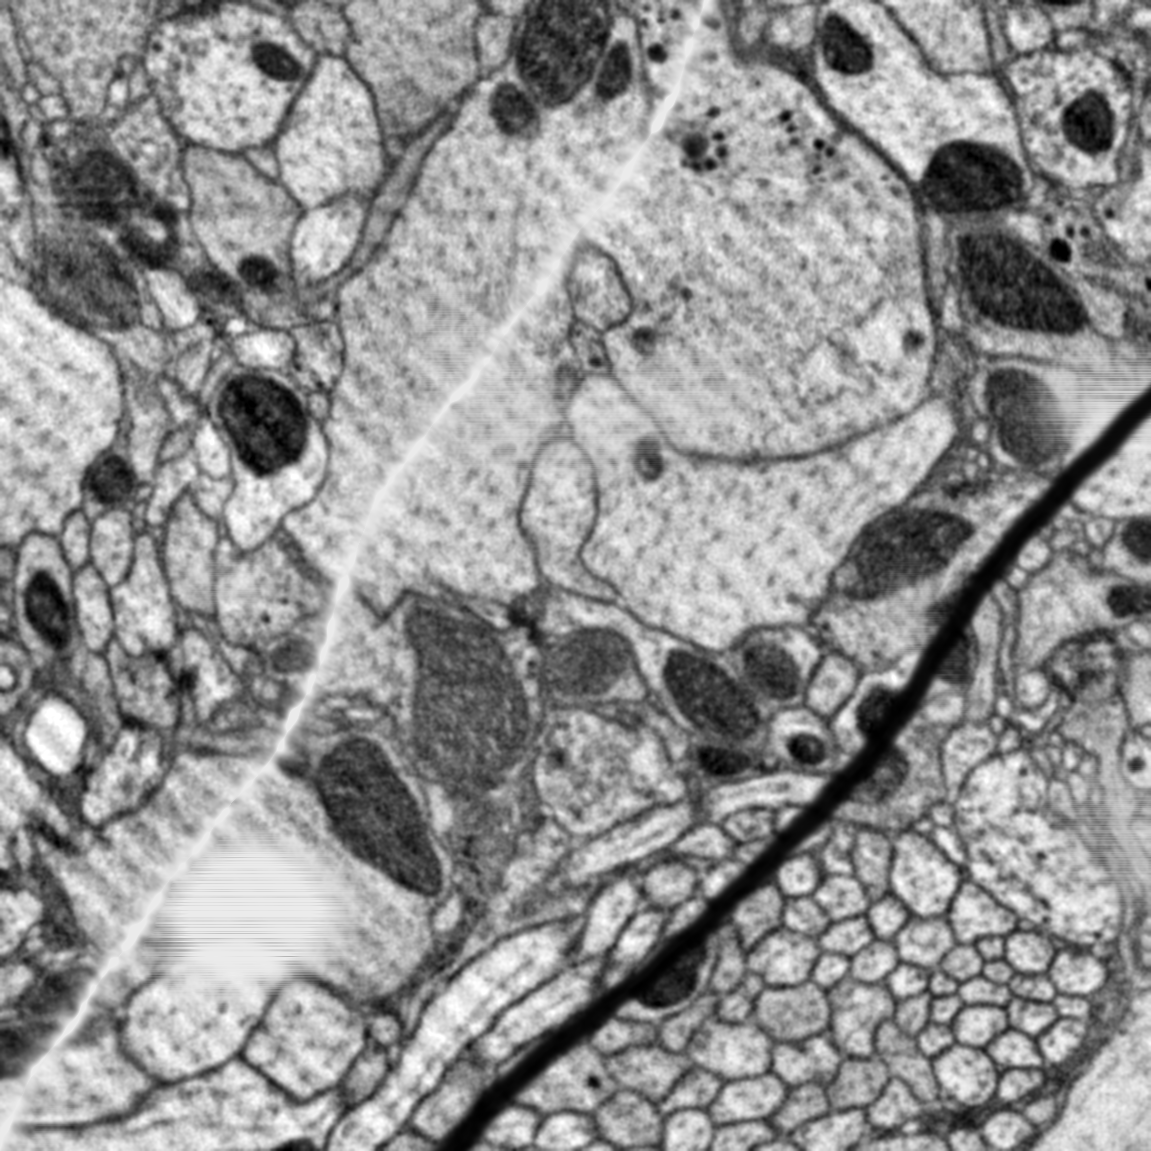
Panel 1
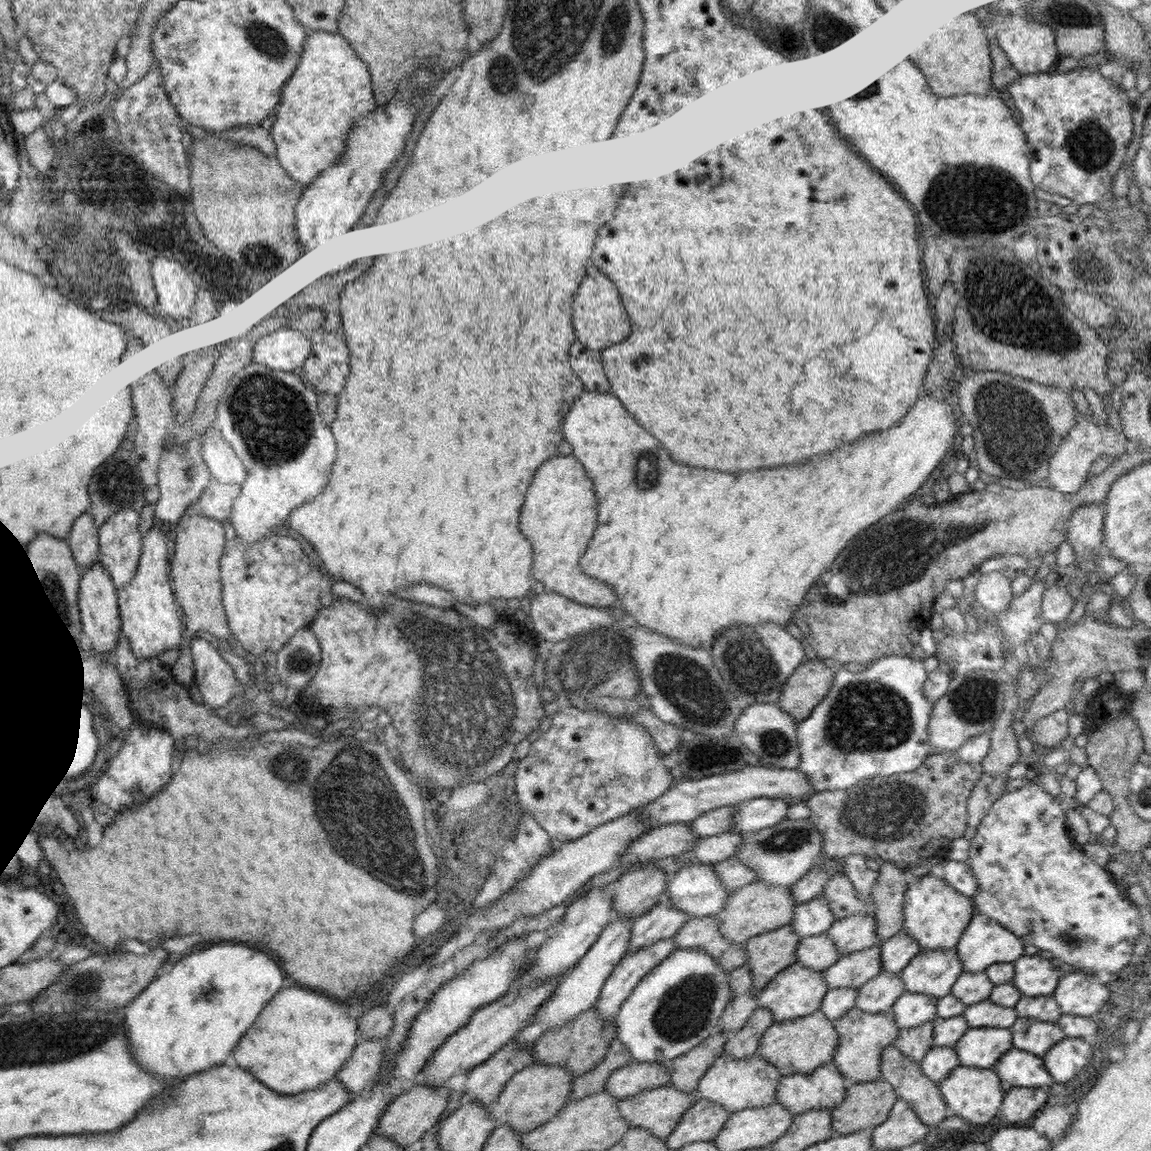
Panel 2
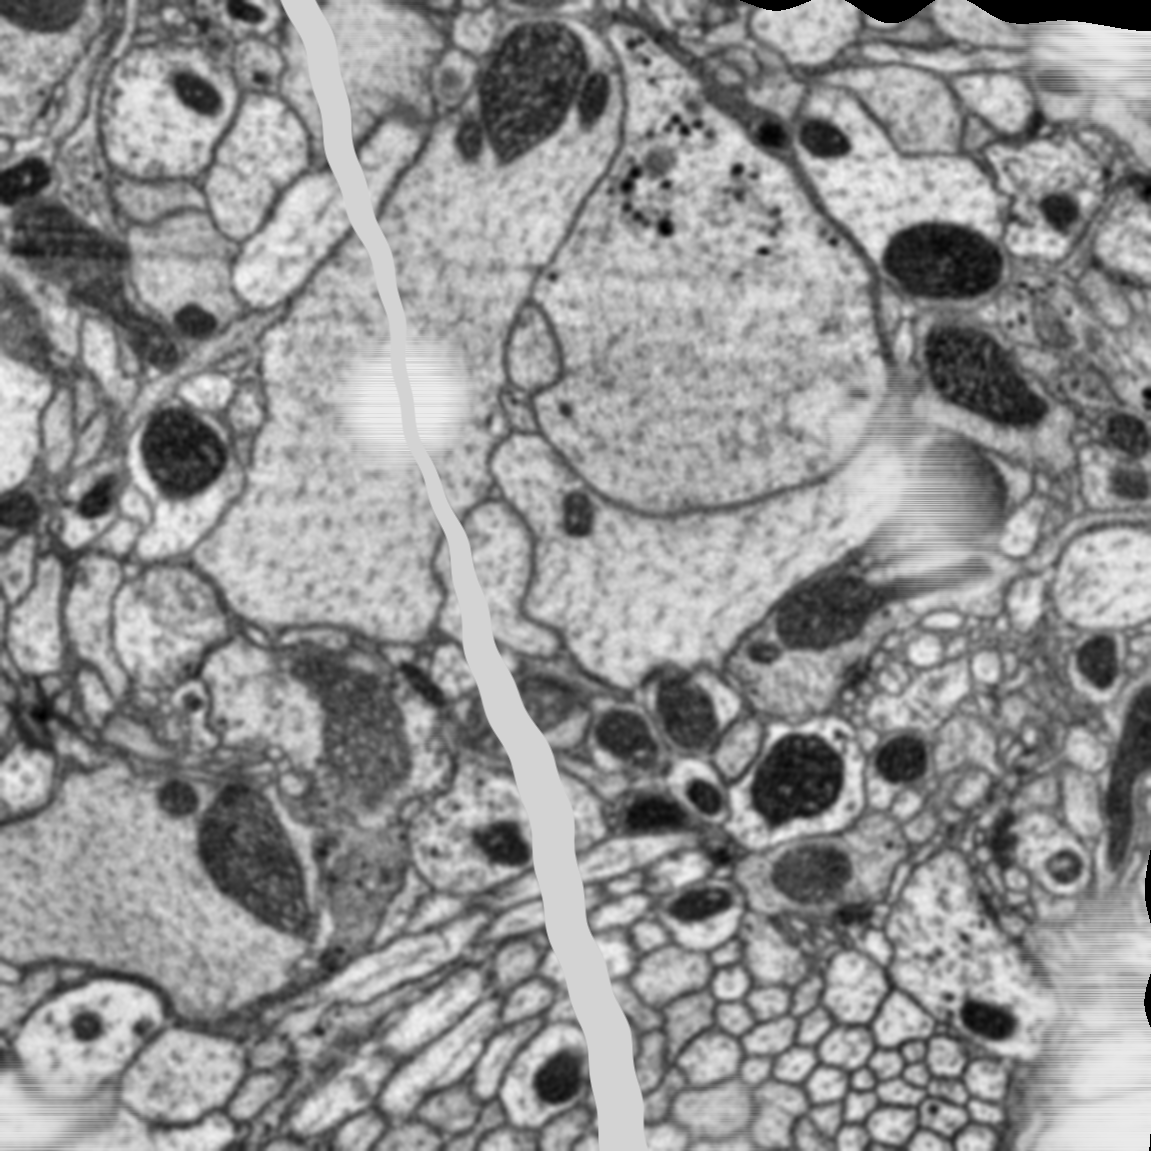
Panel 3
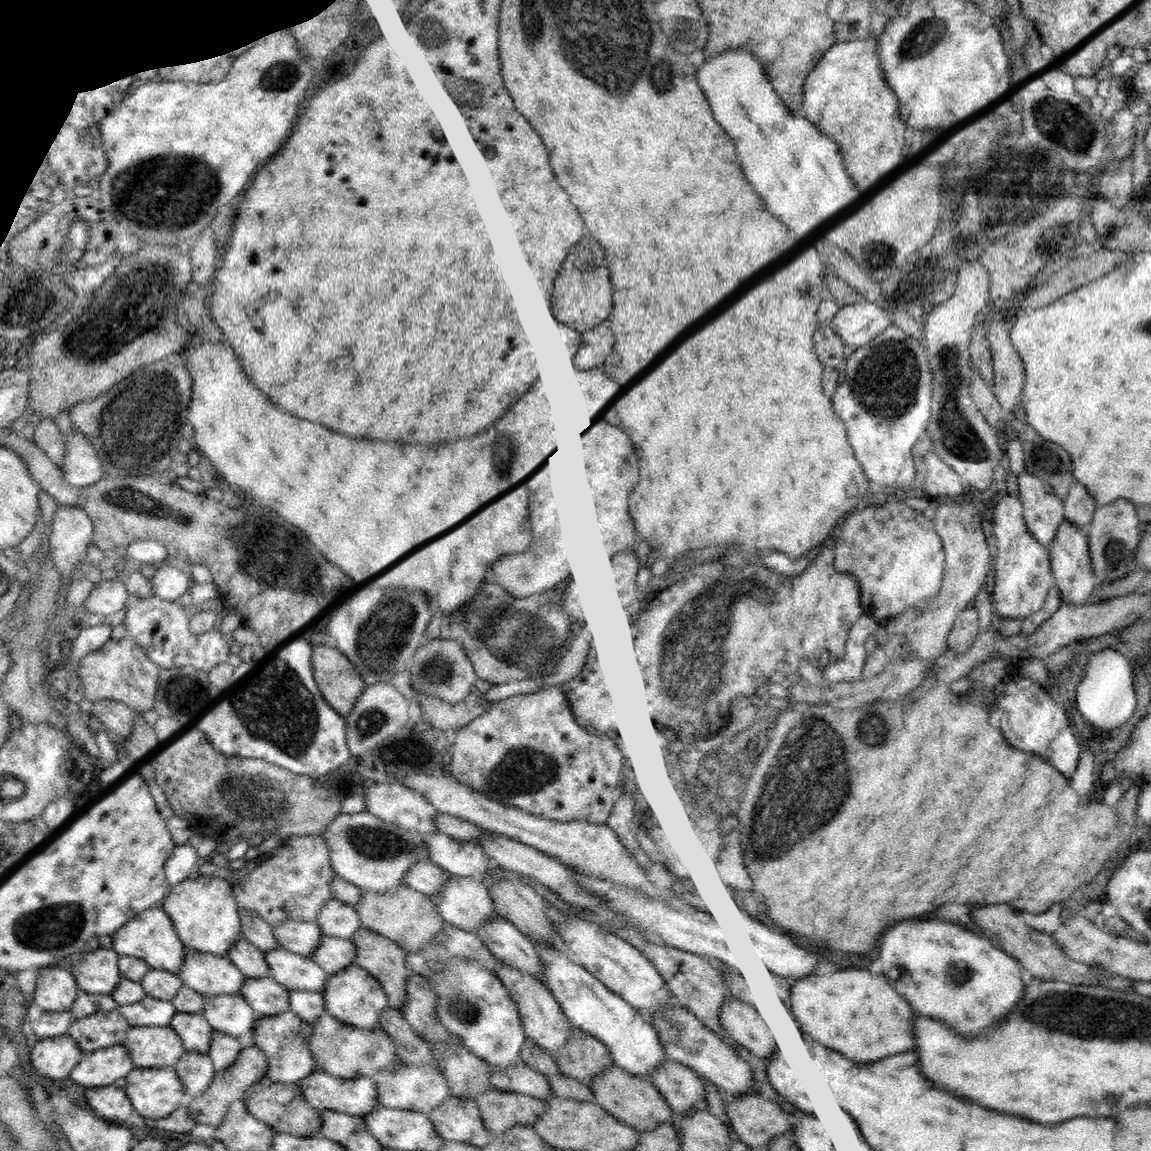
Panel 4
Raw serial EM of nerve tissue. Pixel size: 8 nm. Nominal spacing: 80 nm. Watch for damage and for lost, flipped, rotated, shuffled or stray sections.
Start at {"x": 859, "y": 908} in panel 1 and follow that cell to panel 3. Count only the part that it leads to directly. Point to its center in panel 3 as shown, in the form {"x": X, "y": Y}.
{"x": 766, "y": 1003}

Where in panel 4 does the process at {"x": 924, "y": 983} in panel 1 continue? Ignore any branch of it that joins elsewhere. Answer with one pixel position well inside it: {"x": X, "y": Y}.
{"x": 230, "y": 1015}

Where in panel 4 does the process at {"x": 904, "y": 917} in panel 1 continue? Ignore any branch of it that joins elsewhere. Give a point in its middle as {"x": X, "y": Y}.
{"x": 250, "y": 961}

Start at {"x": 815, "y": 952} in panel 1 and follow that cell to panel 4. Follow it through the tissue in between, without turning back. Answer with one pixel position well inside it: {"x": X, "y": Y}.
{"x": 354, "y": 997}

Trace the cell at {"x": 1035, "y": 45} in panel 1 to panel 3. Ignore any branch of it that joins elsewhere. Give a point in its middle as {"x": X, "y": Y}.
{"x": 1004, "y": 100}

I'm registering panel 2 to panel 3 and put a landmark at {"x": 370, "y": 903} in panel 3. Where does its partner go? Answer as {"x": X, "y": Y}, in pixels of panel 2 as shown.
{"x": 478, "y": 852}

